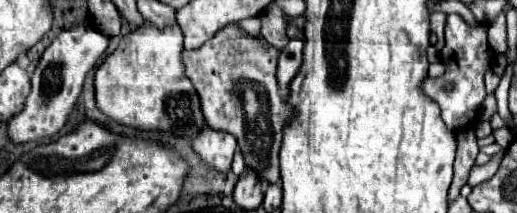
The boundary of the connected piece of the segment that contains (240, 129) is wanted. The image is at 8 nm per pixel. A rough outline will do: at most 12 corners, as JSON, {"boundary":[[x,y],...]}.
{"boundary":[[236,24],[184,50],[186,76],[214,130],[246,166],[280,182],[294,110],[274,54]]}

